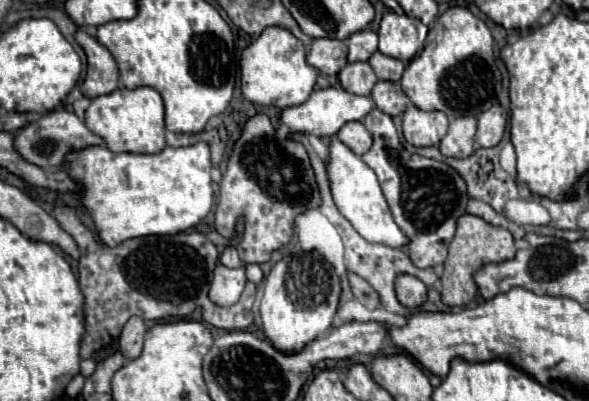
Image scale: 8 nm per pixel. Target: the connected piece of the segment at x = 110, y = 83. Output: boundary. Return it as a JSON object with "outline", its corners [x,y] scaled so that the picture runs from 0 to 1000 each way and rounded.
{"outline":[[[144,72],[131,77],[127,102],[141,117],[141,127],[148,137],[148,192],[138,212],[141,237],[165,242],[165,237],[195,227],[202,212],[202,172],[199,172],[192,137],[185,132],[185,122],[175,117]]]}

